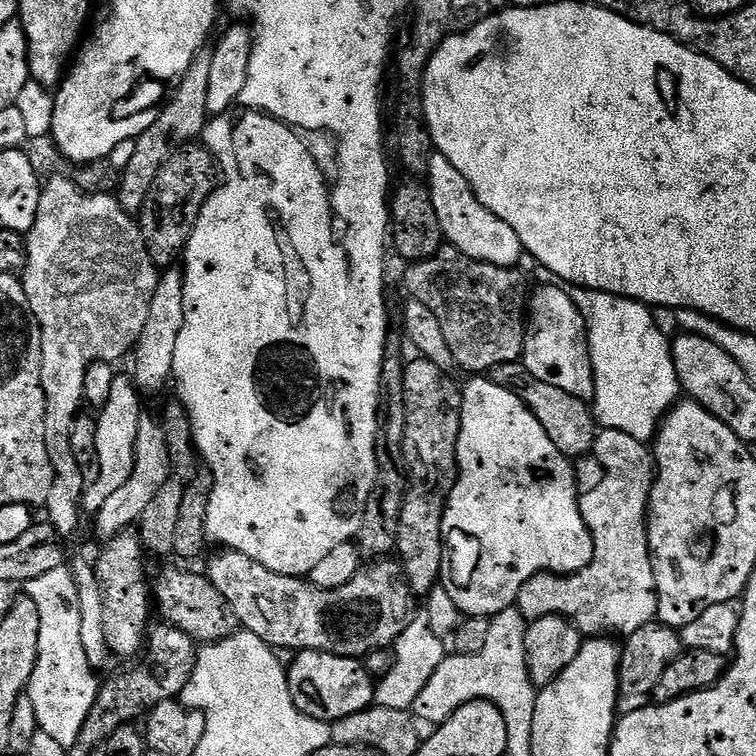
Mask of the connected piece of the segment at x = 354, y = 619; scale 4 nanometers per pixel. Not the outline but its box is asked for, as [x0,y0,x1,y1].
[207,550,414,658]

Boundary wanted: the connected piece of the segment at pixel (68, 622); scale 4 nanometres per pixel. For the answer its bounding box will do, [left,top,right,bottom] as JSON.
[26,567,102,746]

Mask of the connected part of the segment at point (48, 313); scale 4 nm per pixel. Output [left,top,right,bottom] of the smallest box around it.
[22,176,160,538]

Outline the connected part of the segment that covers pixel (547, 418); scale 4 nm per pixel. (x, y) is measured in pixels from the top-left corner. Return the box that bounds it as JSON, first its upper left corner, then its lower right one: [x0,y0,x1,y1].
[490,362,598,458]

